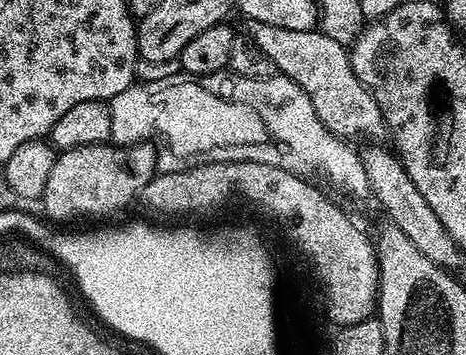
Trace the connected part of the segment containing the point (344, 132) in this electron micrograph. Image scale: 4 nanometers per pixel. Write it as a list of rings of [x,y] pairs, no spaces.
[[[252,18],[244,21],[244,35],[261,48],[274,62],[276,71],[293,80],[306,92],[315,114],[336,137],[365,136],[371,142],[381,142],[389,131],[375,97],[365,89],[352,70],[350,53],[322,30],[296,32],[279,29],[276,25],[263,25]]]

